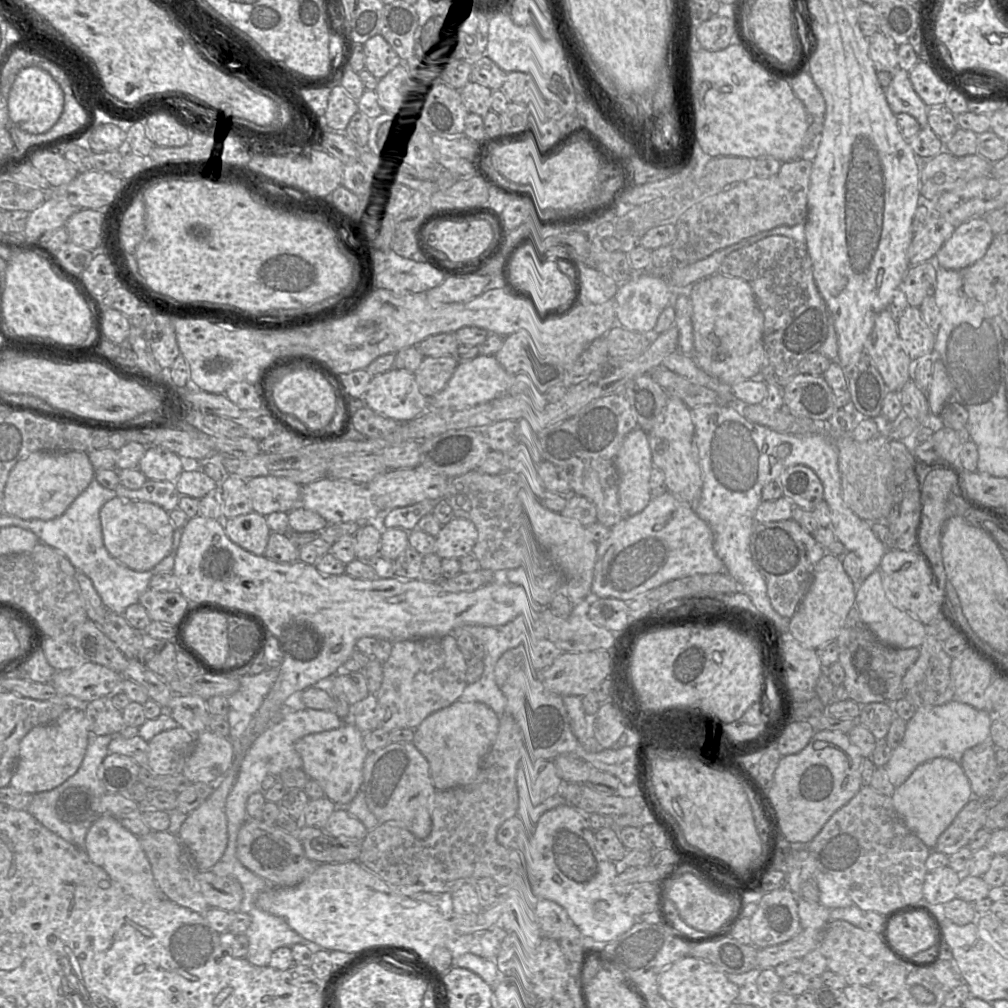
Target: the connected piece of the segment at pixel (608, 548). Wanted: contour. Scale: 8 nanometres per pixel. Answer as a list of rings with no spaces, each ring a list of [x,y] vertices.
[[[669,491],[653,496],[640,513],[624,517],[610,528],[608,536],[597,543],[597,557],[591,592],[600,598],[629,600],[636,595],[660,586],[668,581],[694,575],[725,572],[725,567],[714,549],[713,533],[686,502]]]

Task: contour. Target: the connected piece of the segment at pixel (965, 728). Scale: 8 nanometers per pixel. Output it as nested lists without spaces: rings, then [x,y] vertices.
[[[952,700],[937,706],[918,707],[915,714],[906,722],[905,734],[898,747],[893,749],[885,770],[889,780],[896,788],[903,784],[912,772],[921,764],[940,757],[960,762],[965,751],[990,741],[990,727],[994,715],[974,707]]]

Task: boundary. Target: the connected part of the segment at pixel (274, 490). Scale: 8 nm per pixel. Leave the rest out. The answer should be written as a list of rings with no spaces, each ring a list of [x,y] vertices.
[[[259,476],[248,479],[246,483],[253,511],[258,514],[288,513],[300,505],[303,486],[289,479]]]

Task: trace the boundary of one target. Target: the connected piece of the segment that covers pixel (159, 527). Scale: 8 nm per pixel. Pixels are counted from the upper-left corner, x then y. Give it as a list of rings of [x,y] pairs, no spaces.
[[[115,497],[102,506],[99,517],[104,547],[113,559],[126,567],[137,571],[151,571],[174,553],[177,529],[169,512],[158,505]]]

